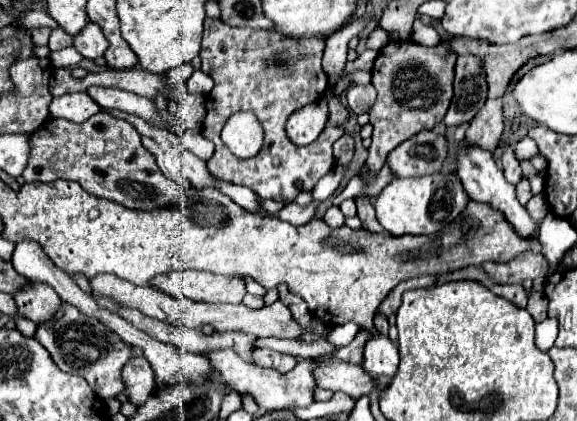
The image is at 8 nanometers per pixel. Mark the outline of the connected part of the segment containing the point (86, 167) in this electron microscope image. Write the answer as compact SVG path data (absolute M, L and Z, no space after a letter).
M103 112L95 114L93 118L89 118L83 124L73 124L69 120L59 120L59 118L47 120L33 134L31 158L29 158L27 168L23 170L23 178L25 178L25 182L73 180L73 182L79 182L89 194L93 194L97 198L107 198L107 200L113 200L117 204L123 204L125 208L147 210L147 212L177 204L183 198L181 186L167 180L163 176L163 172L159 170L159 166L155 164L155 156L149 150L143 148L141 136L137 134L137 130L129 122L117 120L117 118L113 118L109 114L103 114Z

